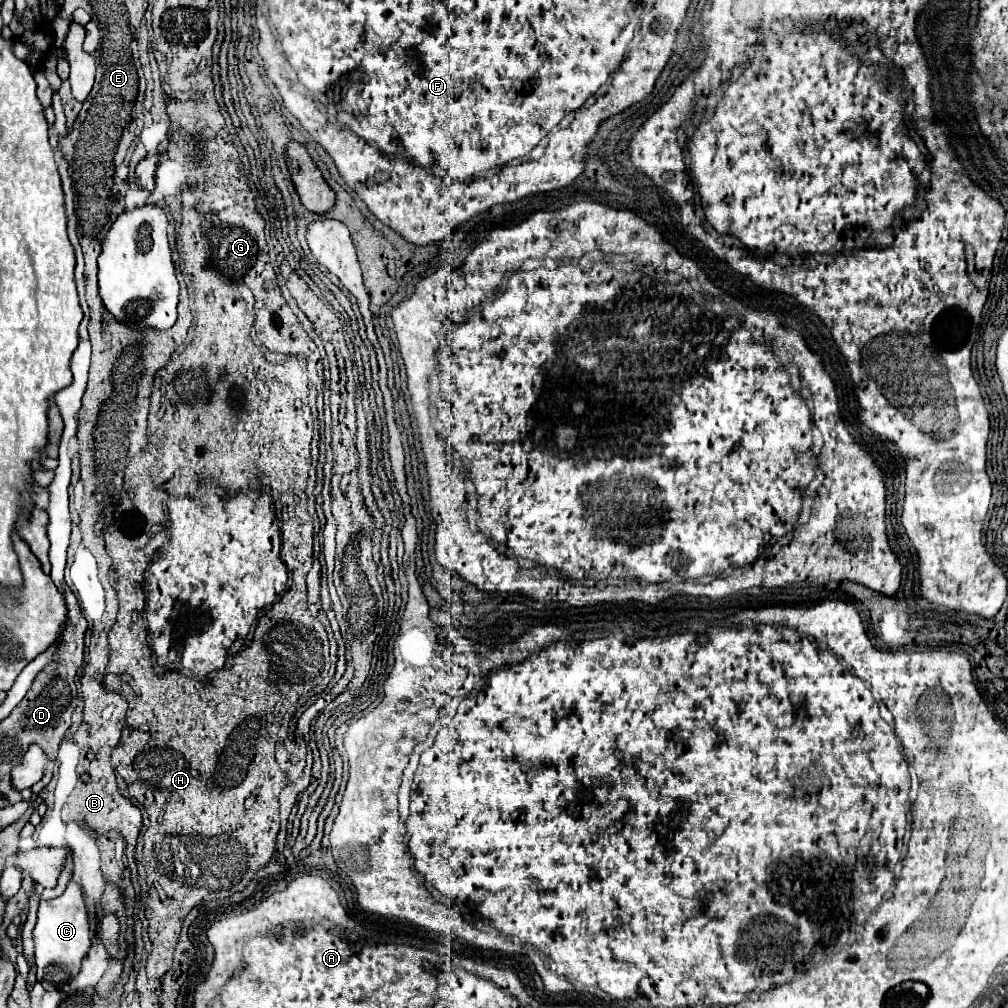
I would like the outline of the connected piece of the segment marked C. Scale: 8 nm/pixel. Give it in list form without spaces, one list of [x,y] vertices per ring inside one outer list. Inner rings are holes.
[[[69,882],[67,890],[59,898],[39,904],[33,940],[35,940],[37,980],[43,984],[45,990],[61,988],[79,974],[81,962],[91,948],[91,926],[79,884]]]

